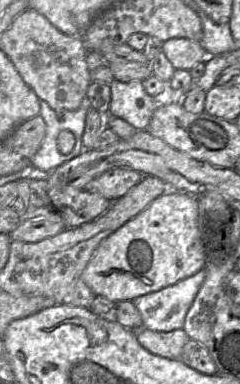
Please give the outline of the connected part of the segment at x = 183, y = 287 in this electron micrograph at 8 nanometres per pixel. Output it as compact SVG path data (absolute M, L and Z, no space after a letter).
M201 269L173 285L135 298L132 302L141 314L142 328L159 332L182 328L204 279Z

